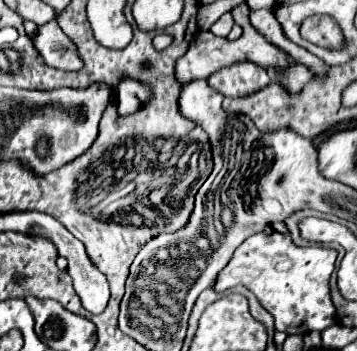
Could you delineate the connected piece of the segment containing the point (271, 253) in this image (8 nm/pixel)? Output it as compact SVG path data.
M284 222L270 226L270 230L258 232L236 248L228 266L218 274L214 284L216 292L224 292L234 286L246 286L264 310L276 320L276 330L286 334L306 334L308 330L326 330L336 322L336 308L330 300L330 274L334 272L336 250L330 248L300 248L292 242L292 236Z

